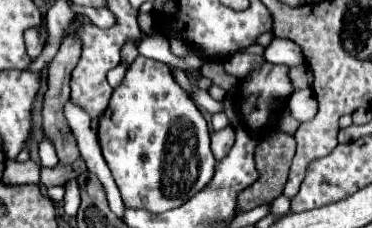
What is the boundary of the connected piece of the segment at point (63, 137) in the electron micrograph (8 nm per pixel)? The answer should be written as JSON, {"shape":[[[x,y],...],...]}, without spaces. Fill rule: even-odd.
{"shape":[[[70,31],[62,39],[62,45],[60,45],[58,53],[56,53],[56,57],[52,59],[52,63],[48,67],[48,89],[44,93],[44,103],[42,103],[42,133],[44,133],[46,139],[52,141],[62,165],[70,165],[72,161],[76,161],[80,157],[74,133],[72,133],[72,129],[70,129],[70,125],[68,125],[68,121],[64,117],[64,105],[66,105],[69,98],[68,94],[70,94],[71,72],[76,67],[80,55],[82,55],[82,41],[74,31]]]}

